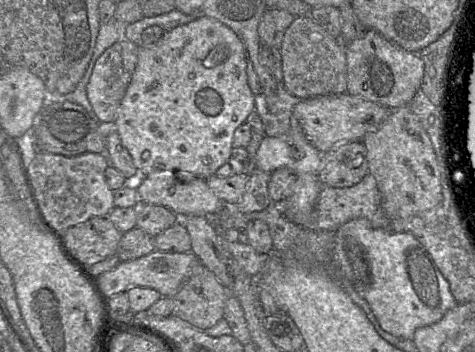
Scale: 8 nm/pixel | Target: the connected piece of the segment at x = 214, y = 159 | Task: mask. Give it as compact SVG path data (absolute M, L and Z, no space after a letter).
M199 17L189 23L165 31L161 39L147 47L139 46L138 61L132 74L131 81L116 113L112 128L114 128L130 153L139 176L158 176L162 174L175 174L176 172L189 172L198 178L206 179L214 175L217 169L231 157L233 134L236 128L246 122L248 116L255 110L254 95L249 87L246 74L246 57L242 41L222 22L210 18Z

